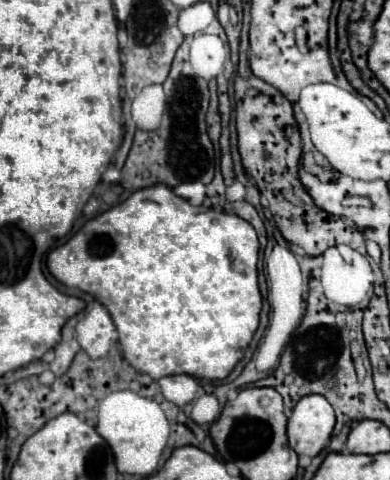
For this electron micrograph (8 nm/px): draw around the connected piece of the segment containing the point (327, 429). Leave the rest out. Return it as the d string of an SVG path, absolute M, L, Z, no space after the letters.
M305 395L289 417L289 445L297 455L315 457L335 427L335 413L323 395Z

